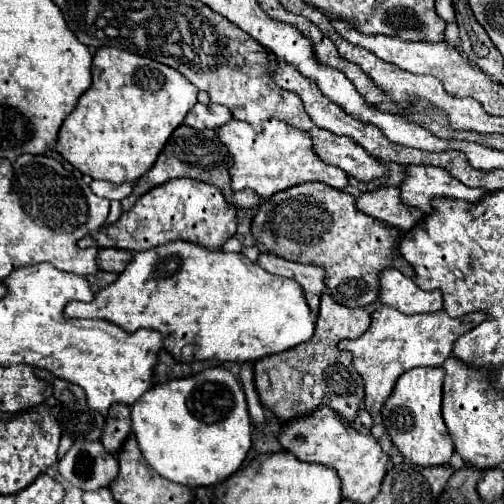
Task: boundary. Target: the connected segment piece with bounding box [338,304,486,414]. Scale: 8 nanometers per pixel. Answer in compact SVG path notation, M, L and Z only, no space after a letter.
M378 304L372 314L370 328L358 340L342 340L338 344L340 350L348 350L354 354L354 368L358 370L366 386L366 396L364 396L366 410L370 414L380 412L398 376L404 374L406 370L416 366L440 366L446 358L452 356L454 342L462 334L478 326L484 318L486 318L484 312L472 312L466 314L464 320L460 320L460 318L450 318L444 310L436 314L406 316L390 306Z

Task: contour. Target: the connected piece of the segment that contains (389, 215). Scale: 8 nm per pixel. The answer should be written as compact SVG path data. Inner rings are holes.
M382 186L374 192L364 192L356 198L354 204L360 212L386 224L392 224L404 232L414 228L422 218L416 208L404 206L400 202L400 190L394 186Z

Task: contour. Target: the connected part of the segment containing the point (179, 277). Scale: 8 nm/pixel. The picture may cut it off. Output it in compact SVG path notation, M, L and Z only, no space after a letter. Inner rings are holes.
M168 242L164 246L136 252L128 268L92 302L70 302L64 308L66 318L100 318L120 326L126 332L138 328L158 330L164 340L164 350L180 362L216 358L220 362L248 362L262 356L290 350L308 342L314 334L310 308L304 300L302 288L288 278L272 276L256 262L246 260L242 254L228 254L222 250L210 252L190 242Z

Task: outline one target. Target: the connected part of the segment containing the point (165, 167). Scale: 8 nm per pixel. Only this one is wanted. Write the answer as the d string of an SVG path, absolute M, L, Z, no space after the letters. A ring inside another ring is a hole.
M186 124L178 126L172 136L168 138L164 150L160 152L158 160L154 162L154 166L134 182L134 190L130 196L126 196L120 204L122 204L122 210L126 212L128 208L132 208L132 204L142 196L146 194L148 190L168 182L168 180L174 180L174 178L192 178L192 180L200 180L204 184L210 184L210 186L216 186L220 188L220 192L224 194L224 198L234 204L236 208L252 208L258 204L258 196L252 192L252 190L240 190L240 192L234 192L230 188L230 166L232 166L232 158L228 154L228 150L224 148L224 144L220 144L220 140L216 138L216 132L214 130L194 130L194 128L188 128Z

